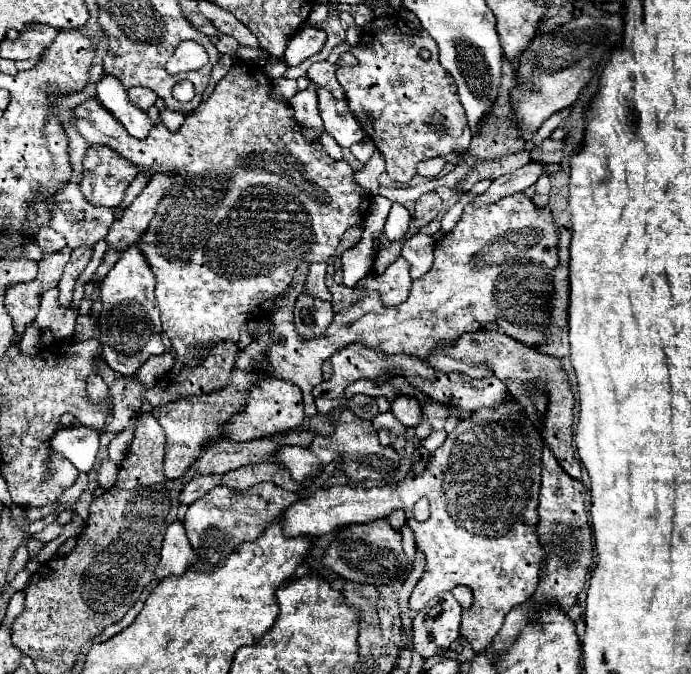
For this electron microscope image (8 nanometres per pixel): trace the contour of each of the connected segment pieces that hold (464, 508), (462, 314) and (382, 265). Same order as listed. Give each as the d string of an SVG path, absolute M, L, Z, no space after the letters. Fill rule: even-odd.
M518 400L514 402L514 406L504 404L504 406L498 406L498 408L482 408L482 410L474 412L472 416L464 418L462 422L458 422L456 430L454 430L452 434L448 434L446 442L444 442L438 450L432 452L432 464L430 464L430 468L426 468L420 476L412 476L412 478L402 480L394 490L392 490L390 486L370 488L370 490L364 490L364 488L350 488L350 486L334 486L334 488L330 488L330 490L316 490L312 496L308 496L308 498L304 498L304 500L298 500L296 504L292 504L292 506L284 512L284 516L282 516L284 532L286 532L286 536L300 536L300 534L306 534L306 536L314 536L314 538L316 538L316 536L322 536L322 534L326 534L326 532L332 532L336 526L354 524L354 522L364 522L364 524L368 524L368 522L374 522L376 518L386 518L394 508L404 508L404 510L406 510L406 522L410 524L410 528L414 530L414 536L416 536L416 546L426 554L426 572L424 572L424 576L418 580L414 592L410 594L410 608L412 608L414 612L418 612L418 608L420 608L422 604L426 604L428 600L435 597L439 592L453 589L456 584L464 584L464 586L472 588L474 604L472 604L470 610L464 610L464 612L462 612L460 634L472 644L474 652L478 654L478 652L482 652L482 650L486 650L486 648L490 646L494 634L502 628L504 616L506 616L516 604L526 602L526 600L534 594L534 590L536 590L536 586L538 586L540 560L542 560L542 556L544 556L544 552L542 552L542 548L540 548L540 542L538 542L538 536L536 536L536 532L534 532L534 522L538 522L538 512L536 512L536 508L538 508L538 490L540 490L540 450L542 450L542 446L540 446L538 426L534 426L534 422L528 418L528 414L524 412L524 408L522 408L522 404L520 404ZM422 496L428 496L428 500L430 500L430 518L428 518L426 522L418 522L418 520L414 518L414 512L412 512L412 510L414 510L414 504L416 504Z
M524 192L514 194L514 196L506 196L506 198L502 198L498 204L484 206L484 208L472 208L472 206L466 206L466 208L464 208L464 212L462 212L460 222L456 224L456 228L454 228L452 232L444 234L444 236L442 236L442 240L438 240L438 242L436 242L436 250L434 250L434 266L430 268L430 272L428 272L428 274L424 274L422 278L414 280L412 290L410 290L410 296L408 296L408 298L406 298L400 306L394 306L394 308L378 306L378 296L376 296L376 294L370 294L370 296L366 296L364 300L354 302L354 304L350 304L346 310L338 312L338 314L334 316L332 324L328 326L326 334L324 334L324 336L320 336L320 338L314 338L314 340L302 340L302 338L296 334L296 330L294 330L294 320L292 320L295 302L298 298L298 294L300 294L300 290L302 290L302 286L304 286L304 278L306 278L306 272L308 272L308 264L306 264L306 266L302 264L302 266L296 270L296 274L294 274L292 288L290 288L288 296L284 296L280 302L276 302L276 310L272 312L272 320L274 320L276 332L274 332L274 336L272 336L272 346L270 346L270 350L268 350L268 372L270 372L272 376L276 376L276 378L290 380L290 382L294 382L294 384L298 384L298 386L302 388L305 416L312 417L318 412L312 395L312 388L314 388L314 386L318 386L318 384L322 382L322 372L320 372L322 362L324 362L324 360L328 360L334 352L342 350L342 346L348 346L348 344L352 344L352 342L362 342L364 346L370 346L370 348L382 350L384 354L390 354L390 356L404 352L404 354L410 354L410 356L426 358L426 356L430 354L430 350L432 350L438 342L454 342L454 340L456 340L460 334L464 334L464 332L476 332L476 330L480 330L480 326L486 326L488 322L496 322L496 324L498 324L498 328L500 328L504 334L512 336L514 340L518 340L518 342L522 342L522 344L526 344L526 346L532 346L532 348L534 348L534 346L538 346L538 344L544 344L544 342L546 342L546 338L548 338L550 308L552 308L552 304L550 304L550 302L552 302L552 296L554 296L554 280L552 280L552 274L554 274L554 270L556 270L556 268L558 268L558 264L560 264L560 258L558 258L558 238L560 238L560 234L558 234L558 226L556 226L556 222L554 222L552 210L550 210L548 206L538 208L538 206L532 202L532 198L528 198Z
M382 236L382 250L378 252L376 256L376 262L374 262L374 272L376 274L382 274L386 270L386 266L390 266L392 262L396 262L396 258L400 256L400 242L388 242L384 236Z

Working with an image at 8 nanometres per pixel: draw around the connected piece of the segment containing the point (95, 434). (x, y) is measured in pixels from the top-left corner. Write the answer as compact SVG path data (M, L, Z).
M86 426L60 428L50 438L50 450L70 460L80 472L90 472L96 464L100 432Z

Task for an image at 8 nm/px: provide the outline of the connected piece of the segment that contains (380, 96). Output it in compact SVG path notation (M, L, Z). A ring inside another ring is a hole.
M398 14L376 18L374 22L370 22L368 26L364 26L364 30L362 30L362 34L360 34L360 44L358 44L358 46L348 46L348 44L344 42L344 44L336 46L336 48L330 52L328 62L334 64L334 66L338 66L338 68L336 68L336 78L338 78L340 86L342 86L344 92L346 92L348 108L350 108L350 112L354 114L354 118L360 122L360 126L364 128L364 132L368 134L368 138L374 142L374 146L378 148L378 152L382 154L382 158L386 160L386 174L388 174L394 182L408 182L408 180L412 180L412 178L416 176L416 166L418 166L420 162L424 162L424 160L438 158L438 156L446 156L446 154L450 154L450 152L464 152L464 150L468 150L472 134L470 134L470 126L468 126L468 122L466 122L466 110L464 110L464 106L460 104L454 78L442 68L442 64L440 64L440 60L438 60L438 46L436 46L436 42L434 42L426 32L424 32L424 34L412 32L412 30L402 22L402 18L400 18ZM422 48L428 48L428 50L430 50L432 56L430 56L428 60L424 60L424 58L420 56L420 50L422 50ZM344 52L354 54L354 56L358 58L358 64L356 64L356 66L338 66L338 60L340 60L340 56L342 56Z

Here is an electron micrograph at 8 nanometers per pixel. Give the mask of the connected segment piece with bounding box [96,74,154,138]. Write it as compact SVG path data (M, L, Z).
M104 74L96 84L96 94L100 104L128 130L134 138L146 138L152 130L152 120L146 112L138 110L126 94L126 88L118 78L112 78L114 74Z

